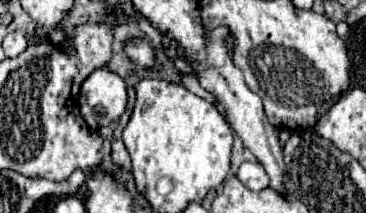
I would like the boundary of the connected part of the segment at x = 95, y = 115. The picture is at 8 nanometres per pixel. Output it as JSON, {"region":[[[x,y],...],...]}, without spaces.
{"region":[[[106,67],[94,69],[82,83],[78,105],[90,127],[102,127],[116,121],[126,109],[126,83]]]}

